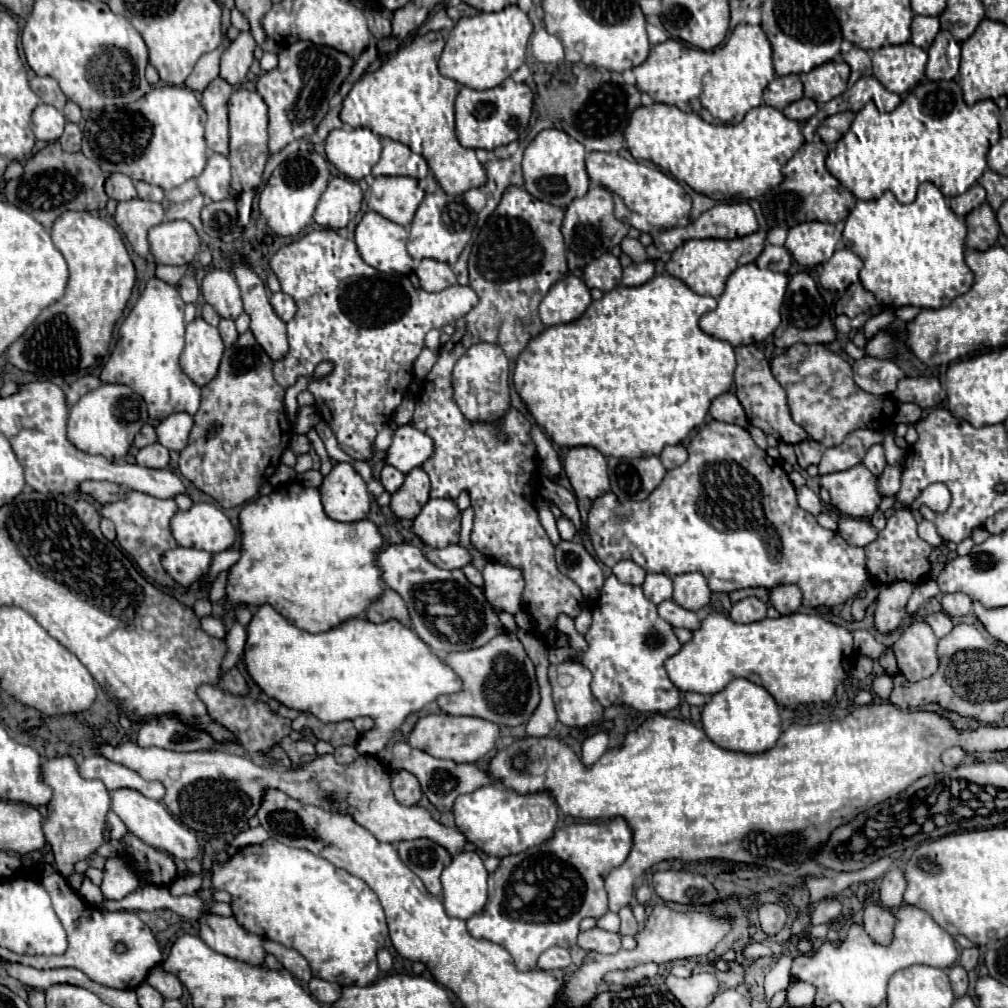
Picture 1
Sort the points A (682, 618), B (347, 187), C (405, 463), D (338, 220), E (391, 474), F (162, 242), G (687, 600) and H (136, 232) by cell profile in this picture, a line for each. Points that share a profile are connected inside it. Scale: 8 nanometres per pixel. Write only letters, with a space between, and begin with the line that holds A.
A
B D
C
E
F
G
H

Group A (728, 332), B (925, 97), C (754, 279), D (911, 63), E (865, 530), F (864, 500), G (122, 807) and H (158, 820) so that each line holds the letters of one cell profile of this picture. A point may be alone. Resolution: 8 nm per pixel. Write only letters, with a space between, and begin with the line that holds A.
A C
B
D
E
F
G H

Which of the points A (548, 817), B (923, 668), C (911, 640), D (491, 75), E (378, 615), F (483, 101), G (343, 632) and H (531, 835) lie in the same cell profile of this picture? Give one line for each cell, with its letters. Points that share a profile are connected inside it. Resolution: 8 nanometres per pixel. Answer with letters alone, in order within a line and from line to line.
A H
B C
D
E
F
G

